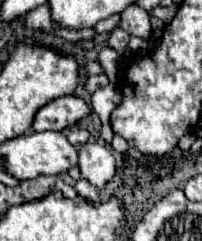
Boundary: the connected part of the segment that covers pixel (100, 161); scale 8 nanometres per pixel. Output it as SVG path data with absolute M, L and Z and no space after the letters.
M86 143L80 147L78 155L78 167L82 177L90 181L96 189L102 189L114 177L116 163L110 147L100 143Z

